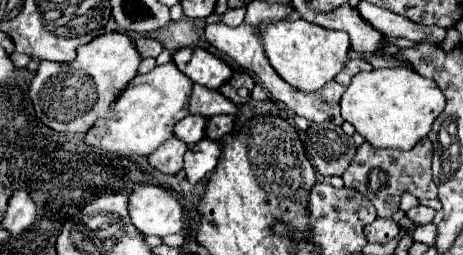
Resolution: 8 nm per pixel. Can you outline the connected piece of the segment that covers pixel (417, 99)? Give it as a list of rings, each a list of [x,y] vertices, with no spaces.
[[[379,68],[371,72],[361,72],[353,76],[351,84],[341,96],[341,116],[345,122],[353,124],[355,130],[373,146],[377,148],[397,148],[397,150],[409,150],[413,148],[421,138],[429,136],[429,130],[437,116],[445,110],[445,96],[439,90],[433,80],[423,78],[421,74],[409,70],[409,68]]]

